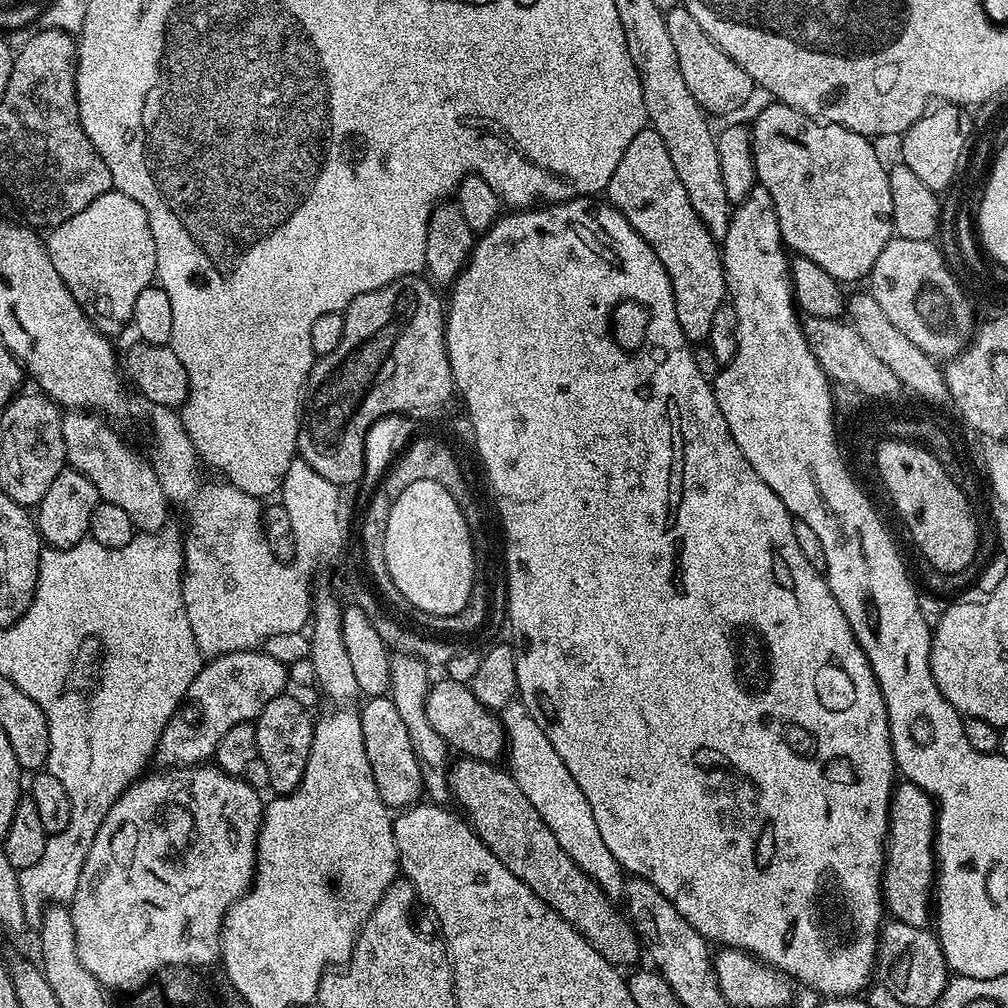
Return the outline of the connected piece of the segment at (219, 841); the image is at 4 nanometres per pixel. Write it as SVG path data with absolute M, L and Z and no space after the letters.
M172 766L167 770L156 770L151 774L145 774L140 779L134 781L122 795L116 799L114 806L110 806L110 814L106 814L106 818L102 822L102 826L98 826L98 834L92 839L90 846L90 854L86 854L86 862L82 866L82 878L78 878L78 890L74 894L74 898L70 902L70 911L74 918L74 942L78 942L78 958L82 958L82 964L86 966L86 970L90 970L90 974L94 974L94 978L98 978L98 982L103 984L105 989L124 988L123 990L132 990L144 983L149 976L153 976L155 972L160 971L165 966L197 966L196 964L212 964L220 960L220 931L224 925L224 915L230 910L230 906L235 900L239 900L249 888L252 887L252 881L256 875L256 839L260 833L260 824L264 821L265 801L260 801L261 793L250 787L239 776L231 776L215 766Z

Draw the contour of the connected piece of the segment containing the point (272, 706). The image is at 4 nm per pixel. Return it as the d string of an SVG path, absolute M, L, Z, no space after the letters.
M281 694L278 698L270 698L266 706L262 706L256 725L258 738L258 759L266 762L266 771L270 774L268 788L276 794L293 792L302 782L306 762L310 758L310 746L314 738L314 716L304 709L304 704L296 696Z

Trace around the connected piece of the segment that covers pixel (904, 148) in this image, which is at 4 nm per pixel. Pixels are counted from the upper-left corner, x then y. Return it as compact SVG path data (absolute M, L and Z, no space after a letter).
M941 103L920 116L914 126L902 133L899 141L899 159L910 166L910 170L914 170L914 175L925 186L930 186L930 190L938 194L943 193L943 188L951 186L952 179L964 160L964 151L967 150L968 139L972 136L972 116L968 112L971 111L959 104Z

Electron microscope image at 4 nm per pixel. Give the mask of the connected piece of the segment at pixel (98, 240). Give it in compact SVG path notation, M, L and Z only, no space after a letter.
M113 190L94 198L86 210L78 210L74 218L66 218L51 229L46 243L54 270L62 274L62 282L97 330L112 338L115 332L127 329L138 294L153 287L156 280L156 247L146 210L134 198Z

